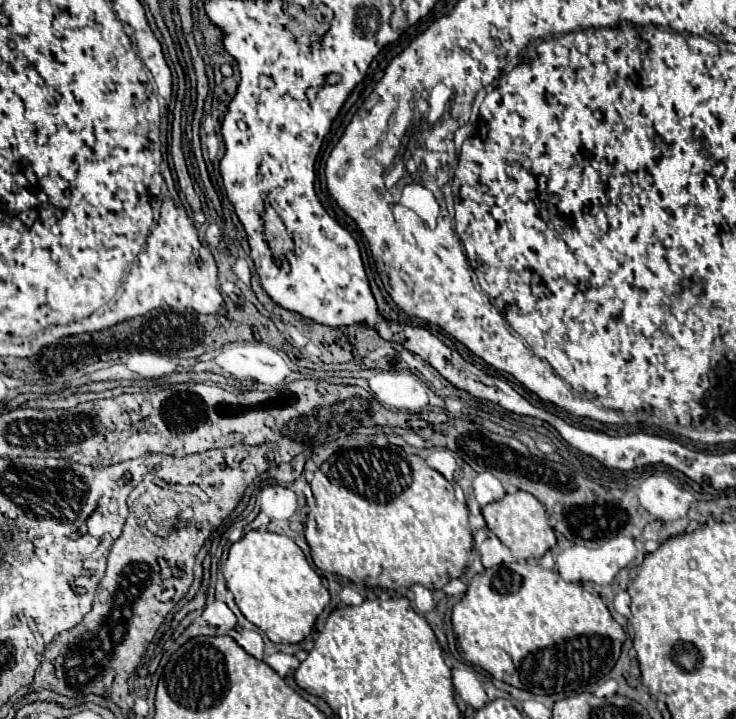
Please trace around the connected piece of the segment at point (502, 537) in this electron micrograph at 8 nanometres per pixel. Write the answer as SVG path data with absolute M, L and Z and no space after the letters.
M527 491L507 493L501 501L489 503L483 509L487 527L499 537L499 541L511 549L515 559L541 559L547 549L555 545L555 531L549 525L545 507Z

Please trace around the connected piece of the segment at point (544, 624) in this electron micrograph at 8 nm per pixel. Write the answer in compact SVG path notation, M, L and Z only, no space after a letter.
M527 561L505 563L475 575L465 597L453 607L451 621L465 661L483 667L499 681L511 683L513 687L535 695L555 693L561 697L571 697L583 691L587 685L597 683L613 669L625 641L623 627L611 617L607 605L597 593L589 593L581 585L567 583L555 571L543 569L541 565L531 565Z

